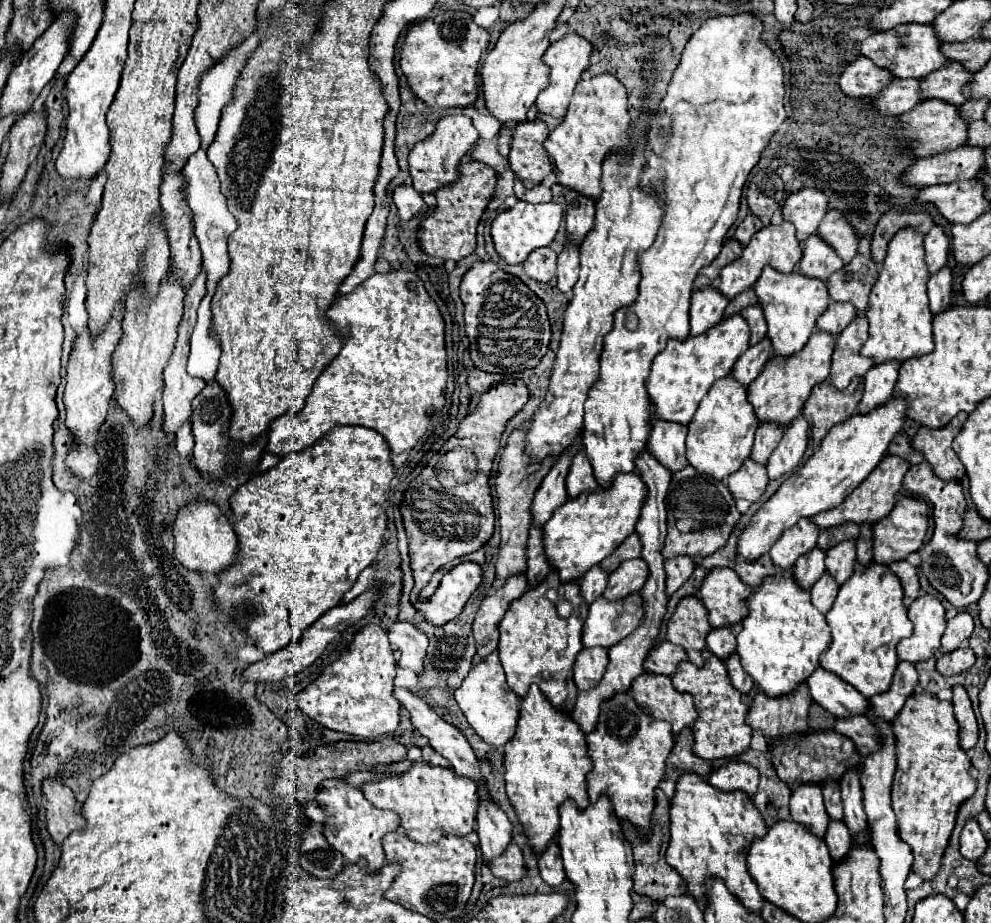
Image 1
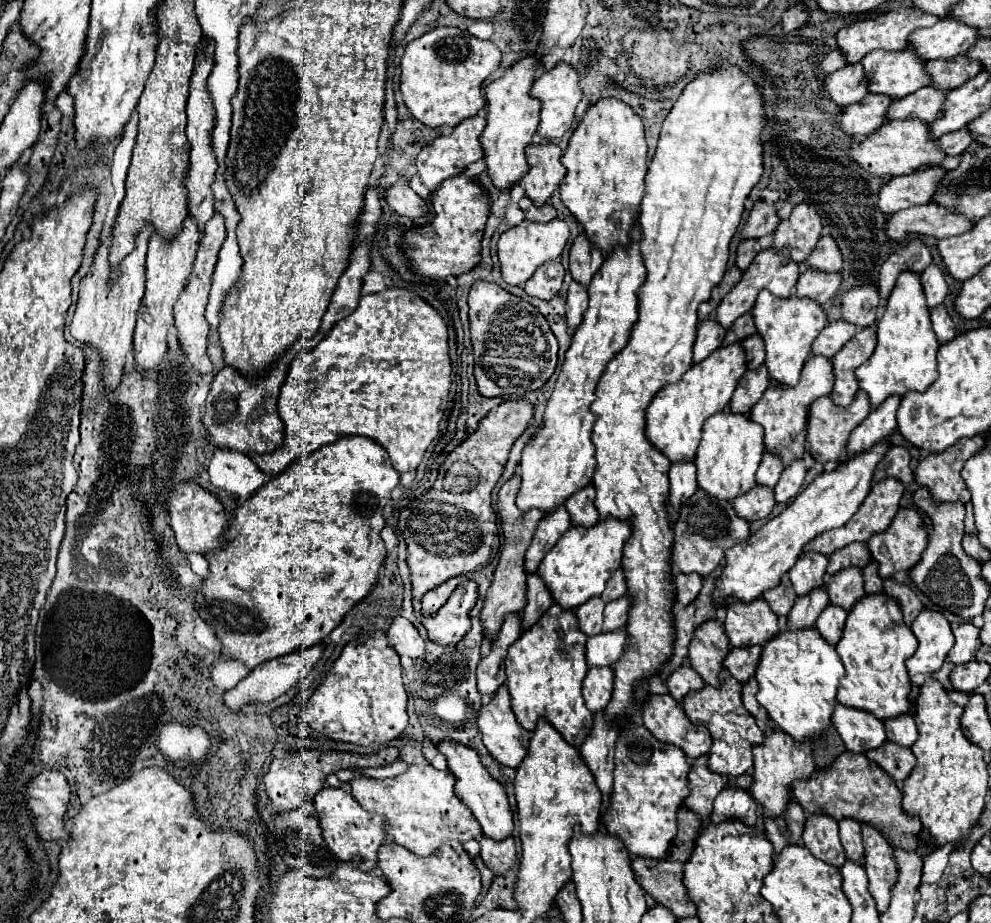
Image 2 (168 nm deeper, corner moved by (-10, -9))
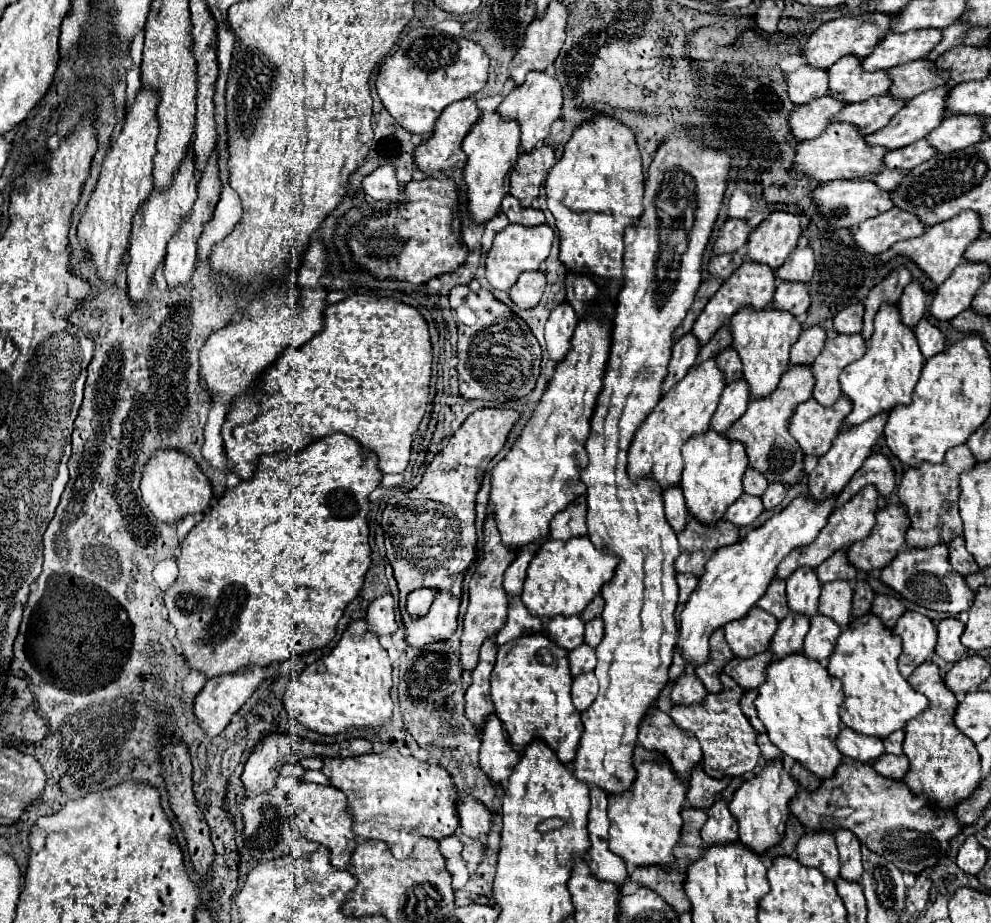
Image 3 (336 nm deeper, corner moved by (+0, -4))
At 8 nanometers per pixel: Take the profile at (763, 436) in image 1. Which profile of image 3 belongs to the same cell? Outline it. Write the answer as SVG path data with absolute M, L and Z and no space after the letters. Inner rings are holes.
M747 468L745 476L743 476L743 492L751 494L751 496L763 496L763 492L767 490L769 482L765 482L763 474L759 474L753 468Z

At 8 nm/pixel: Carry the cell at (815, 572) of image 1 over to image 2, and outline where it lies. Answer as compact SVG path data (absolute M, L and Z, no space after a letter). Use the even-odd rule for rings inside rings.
M827 585L823 587L815 587L815 591L811 591L811 595L803 595L795 599L795 605L789 613L789 621L787 625L791 629L801 629L801 627L813 627L819 613L823 611L823 607L827 607L829 599L827 599Z

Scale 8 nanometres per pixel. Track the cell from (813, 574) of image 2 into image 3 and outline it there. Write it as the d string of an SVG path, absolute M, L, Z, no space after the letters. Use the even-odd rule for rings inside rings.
M799 568L787 578L787 604L791 612L799 612L807 618L817 614L817 602L821 594L821 584L811 568Z

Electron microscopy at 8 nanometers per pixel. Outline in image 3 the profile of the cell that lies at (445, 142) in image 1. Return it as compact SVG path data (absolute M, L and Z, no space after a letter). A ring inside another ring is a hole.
M467 98L467 100L461 100L461 102L453 102L453 106L447 106L441 112L441 118L437 120L433 136L427 142L421 142L415 148L415 152L413 152L419 170L425 172L425 174L435 174L435 172L453 168L457 164L465 164L467 158L465 158L465 154L461 150L461 142L467 136L467 132L471 130L471 126L479 120L479 116L481 116L481 110L477 108L473 98Z

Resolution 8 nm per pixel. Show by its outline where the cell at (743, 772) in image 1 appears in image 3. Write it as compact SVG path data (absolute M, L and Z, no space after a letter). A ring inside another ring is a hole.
M717 800L711 808L709 808L709 818L705 822L705 826L701 828L701 838L705 842L705 846L715 846L715 844L733 844L739 840L737 834L737 822L731 816L727 804L723 800Z

